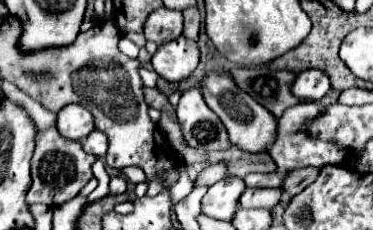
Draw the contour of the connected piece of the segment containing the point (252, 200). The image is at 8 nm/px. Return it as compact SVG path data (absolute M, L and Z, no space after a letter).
M245 189L239 203L241 207L259 207L273 209L281 199L281 189Z

